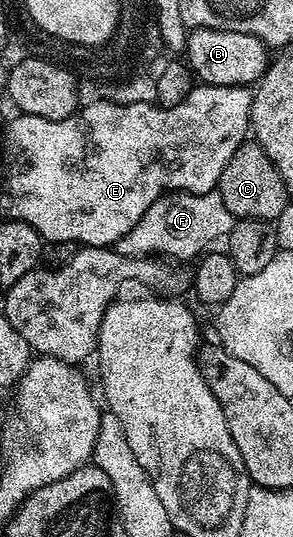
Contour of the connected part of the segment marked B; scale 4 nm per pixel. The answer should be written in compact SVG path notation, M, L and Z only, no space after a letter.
M200 26L187 35L185 62L192 75L208 86L246 86L258 83L269 65L269 50L257 36Z

